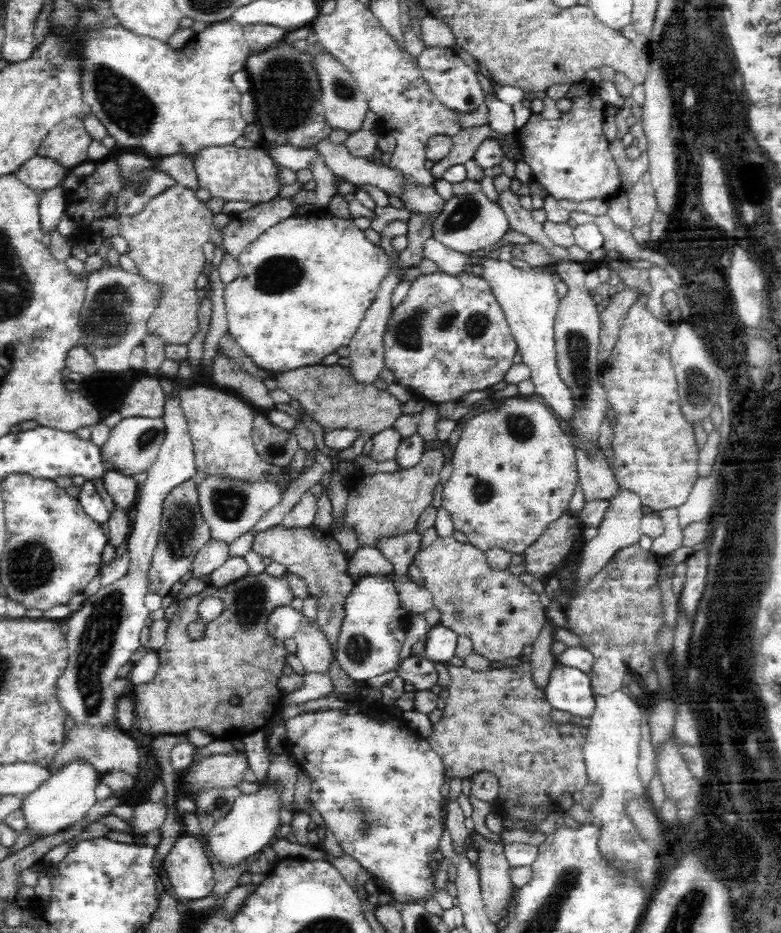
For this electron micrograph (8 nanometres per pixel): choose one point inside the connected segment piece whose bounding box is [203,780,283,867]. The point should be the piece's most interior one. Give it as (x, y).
(249, 826)

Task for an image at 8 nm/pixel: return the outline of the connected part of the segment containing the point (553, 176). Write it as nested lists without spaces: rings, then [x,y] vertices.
[[[590,86],[588,94],[572,100],[571,109],[563,113],[558,120],[544,119],[542,115],[532,113],[524,128],[517,130],[513,135],[518,136],[522,147],[522,160],[532,169],[532,179],[541,184],[544,190],[557,201],[566,198],[578,203],[591,198],[610,199],[621,190],[619,169],[609,152],[609,142],[603,132],[606,117],[605,102],[600,98],[597,90],[598,86]]]

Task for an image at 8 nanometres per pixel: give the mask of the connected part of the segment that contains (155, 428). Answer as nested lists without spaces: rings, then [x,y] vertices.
[[[132,416],[132,418],[122,418],[110,429],[110,432],[109,439],[103,447],[100,447],[101,457],[110,464],[109,468],[121,472],[124,476],[133,477],[138,472],[147,472],[148,468],[156,462],[157,454],[163,443],[165,426],[162,417]]]

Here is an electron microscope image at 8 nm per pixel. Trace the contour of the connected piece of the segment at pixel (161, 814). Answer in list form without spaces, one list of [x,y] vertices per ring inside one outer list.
[[[165,799],[160,800],[158,804],[149,800],[142,803],[134,804],[134,814],[129,825],[132,827],[131,835],[135,844],[142,846],[144,844],[142,836],[150,830],[160,828],[167,813]]]

